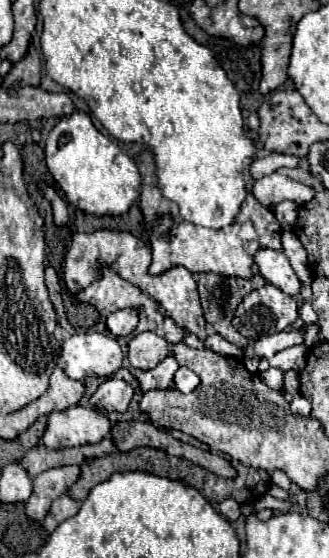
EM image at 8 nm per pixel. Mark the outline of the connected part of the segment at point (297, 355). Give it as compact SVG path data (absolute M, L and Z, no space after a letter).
M305 345L291 346L281 352L278 352L270 358L270 367L280 369L283 372L295 370L301 372L307 363L307 354L309 349Z

